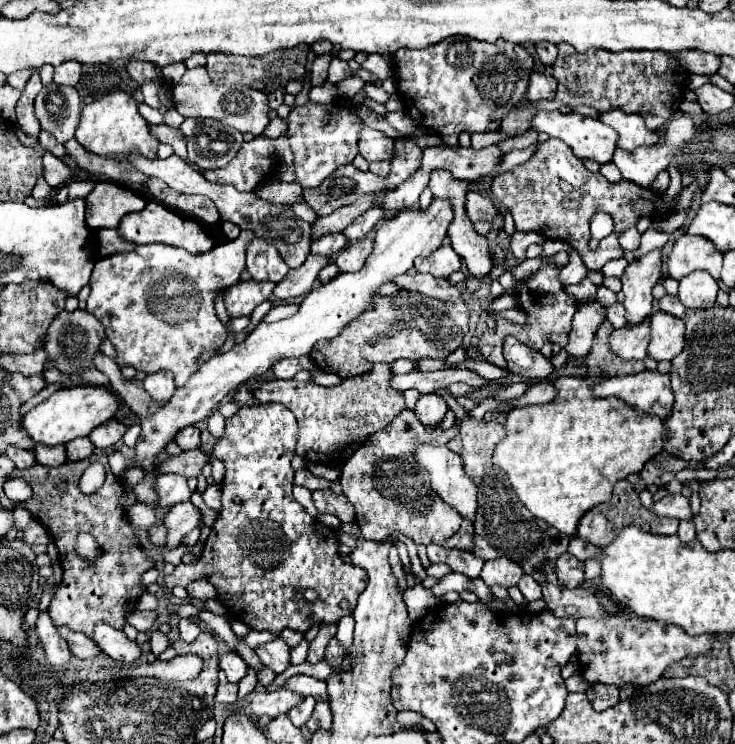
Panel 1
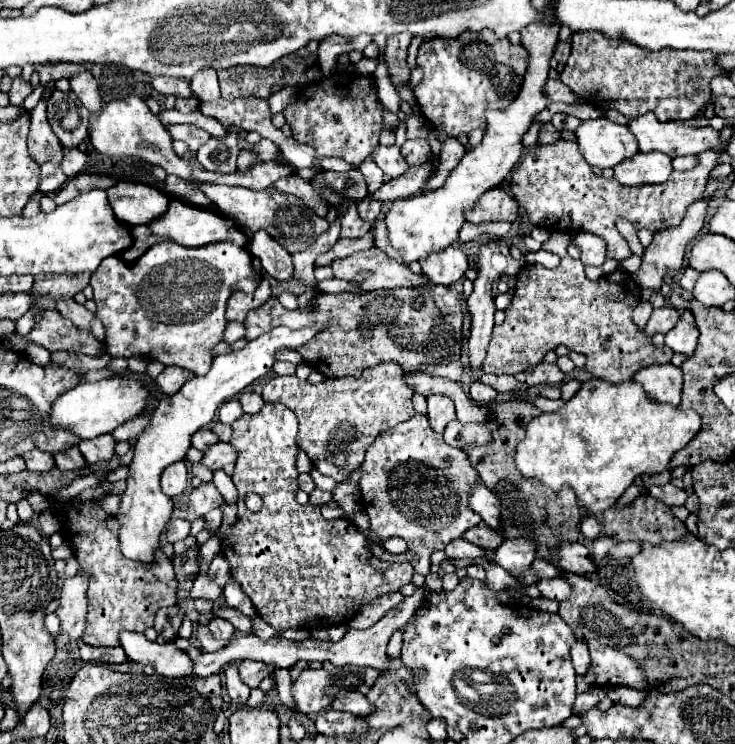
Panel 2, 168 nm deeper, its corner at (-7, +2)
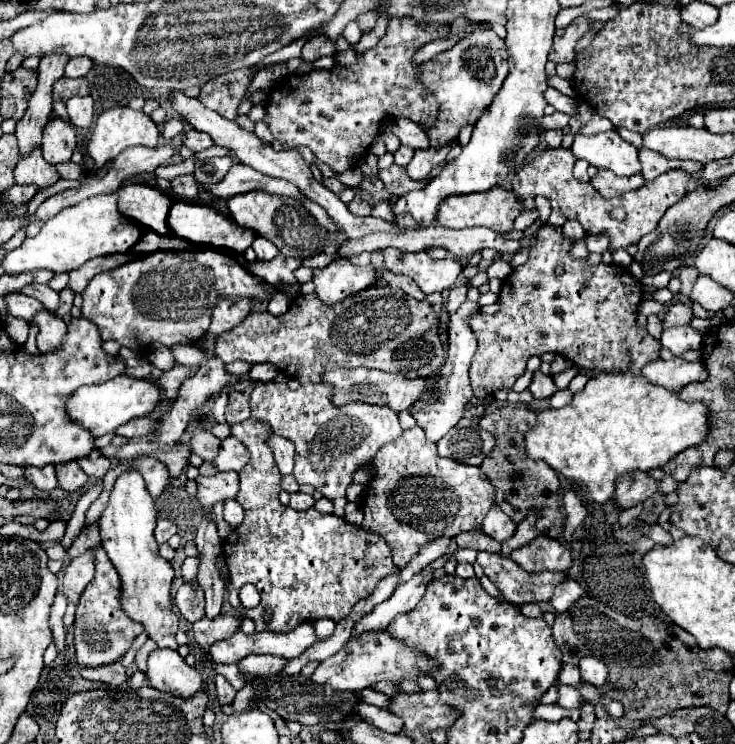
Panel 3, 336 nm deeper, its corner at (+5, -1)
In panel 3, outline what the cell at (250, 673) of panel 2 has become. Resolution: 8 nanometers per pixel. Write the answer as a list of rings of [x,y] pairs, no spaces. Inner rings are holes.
[[[248,655],[238,663],[238,667],[250,675],[274,675],[280,673],[286,663],[288,659],[276,655]]]

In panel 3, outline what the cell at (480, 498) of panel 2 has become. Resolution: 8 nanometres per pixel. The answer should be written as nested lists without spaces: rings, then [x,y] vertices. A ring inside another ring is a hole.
[[[492,507],[492,511],[488,511],[488,515],[484,517],[484,525],[482,531],[486,535],[490,535],[492,539],[504,543],[506,539],[510,539],[516,531],[516,523],[500,511],[500,507]]]

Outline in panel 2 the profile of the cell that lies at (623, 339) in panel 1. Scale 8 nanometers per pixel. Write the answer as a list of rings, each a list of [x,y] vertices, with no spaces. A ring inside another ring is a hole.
[[[668,306],[658,308],[658,310],[652,312],[652,316],[650,316],[650,320],[648,320],[646,328],[644,328],[644,336],[646,338],[652,338],[658,332],[660,334],[666,334],[676,324],[676,320],[678,320],[676,308],[668,308]]]

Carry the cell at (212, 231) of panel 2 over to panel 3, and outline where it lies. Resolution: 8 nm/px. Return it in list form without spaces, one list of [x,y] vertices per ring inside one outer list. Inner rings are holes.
[[[176,201],[172,205],[170,217],[168,217],[168,227],[172,235],[182,237],[190,243],[196,245],[214,245],[214,247],[226,247],[232,253],[244,253],[250,245],[252,239],[256,239],[256,233],[252,229],[240,227],[230,215],[224,215],[222,211],[208,207],[208,205],[198,205],[198,203],[188,203],[188,201]]]

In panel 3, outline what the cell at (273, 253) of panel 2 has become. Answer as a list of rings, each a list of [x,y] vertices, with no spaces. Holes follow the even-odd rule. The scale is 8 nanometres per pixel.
[[[260,235],[254,239],[254,243],[252,243],[252,249],[256,251],[256,257],[258,257],[258,259],[262,259],[262,261],[274,259],[274,257],[278,255],[278,249],[276,249],[276,245],[272,245],[268,239],[264,239],[264,237],[260,237]]]

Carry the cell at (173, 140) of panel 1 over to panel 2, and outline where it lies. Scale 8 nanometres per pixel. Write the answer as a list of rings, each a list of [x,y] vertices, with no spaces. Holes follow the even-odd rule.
[[[188,124],[168,126],[168,132],[170,132],[170,136],[174,140],[182,140],[190,148],[190,152],[196,152],[204,144],[204,140],[210,138],[208,132],[204,132],[204,130],[196,128],[196,126],[188,126]]]

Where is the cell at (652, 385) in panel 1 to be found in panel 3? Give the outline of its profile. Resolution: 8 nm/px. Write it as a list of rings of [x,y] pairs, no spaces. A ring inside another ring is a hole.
[[[674,357],[670,361],[656,359],[654,363],[648,363],[641,369],[641,374],[662,387],[668,387],[672,391],[680,391],[684,385],[692,381],[704,381],[708,377],[708,369],[704,367],[704,361],[684,361],[680,357]]]

